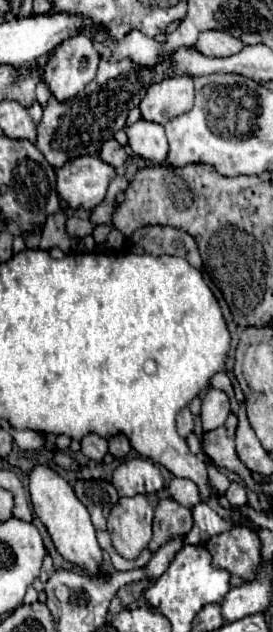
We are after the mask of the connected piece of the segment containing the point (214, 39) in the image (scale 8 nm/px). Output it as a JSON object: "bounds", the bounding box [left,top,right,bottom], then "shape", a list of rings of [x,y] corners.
{"bounds":[195,30,243,56],"shape":[[[205,30],[199,34],[195,48],[205,54],[205,56],[233,56],[243,48],[243,42],[239,42],[235,36],[227,32],[217,32],[217,30]]]}

